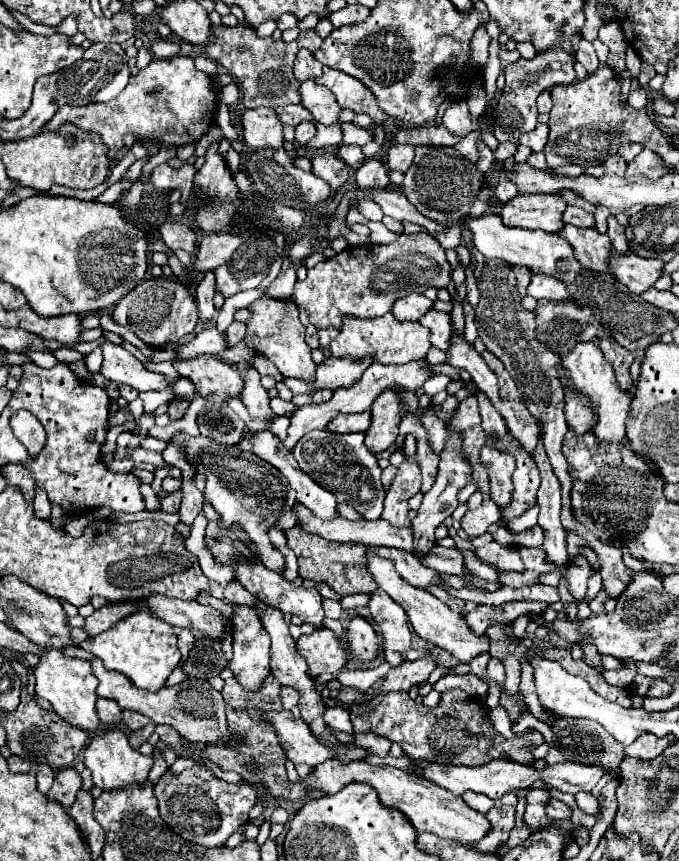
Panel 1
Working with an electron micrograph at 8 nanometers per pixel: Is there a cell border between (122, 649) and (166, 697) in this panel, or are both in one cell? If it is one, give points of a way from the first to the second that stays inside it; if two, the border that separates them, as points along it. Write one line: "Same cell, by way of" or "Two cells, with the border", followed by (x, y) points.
Two cells, with the border (94, 658), (101, 659), (101, 664), (104, 664), (108, 671), (121, 673), (121, 676), (127, 677), (136, 687), (156, 692), (166, 686)

